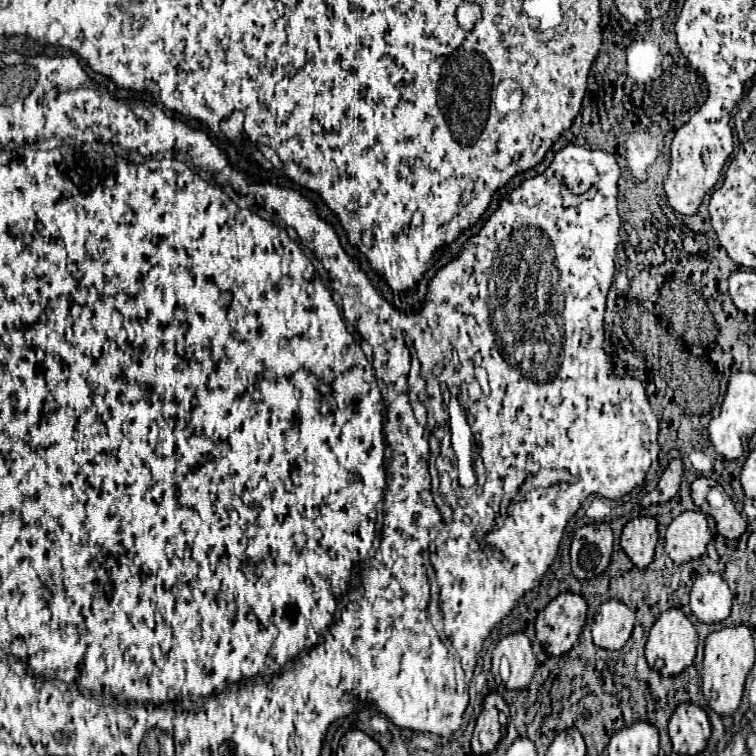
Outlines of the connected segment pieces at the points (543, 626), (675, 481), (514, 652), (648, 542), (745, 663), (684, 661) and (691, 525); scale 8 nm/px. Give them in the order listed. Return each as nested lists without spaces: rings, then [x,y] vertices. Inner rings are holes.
[[[563,592],[539,612],[535,622],[537,640],[549,656],[561,656],[569,652],[585,626],[587,604],[581,594]]]
[[[675,458],[667,466],[667,470],[663,472],[663,476],[661,476],[661,480],[659,480],[659,484],[655,488],[655,494],[647,496],[647,502],[649,504],[653,504],[653,502],[659,502],[659,504],[669,502],[677,494],[681,480],[683,480],[683,462],[679,458]]]
[[[515,632],[503,638],[493,650],[493,674],[499,670],[501,656],[507,656],[511,664],[511,676],[507,680],[509,690],[523,690],[529,686],[533,672],[537,668],[537,660],[531,650],[531,642],[523,632]]]
[[[641,516],[627,522],[623,528],[621,548],[637,568],[647,568],[655,558],[657,538],[657,522],[653,518]]]
[[[733,626],[723,628],[713,634],[709,634],[705,642],[705,662],[703,662],[703,678],[701,678],[701,690],[709,704],[709,708],[719,716],[731,716],[737,712],[739,702],[743,698],[743,686],[749,670],[755,662],[755,648],[753,648],[753,636],[747,626]]]
[[[671,608],[663,612],[661,618],[653,624],[645,646],[645,656],[651,668],[655,660],[661,658],[665,662],[661,674],[675,676],[691,666],[695,650],[697,650],[695,626],[679,608]]]
[[[683,512],[667,528],[665,552],[675,564],[691,562],[705,554],[711,540],[707,518],[701,512]]]

